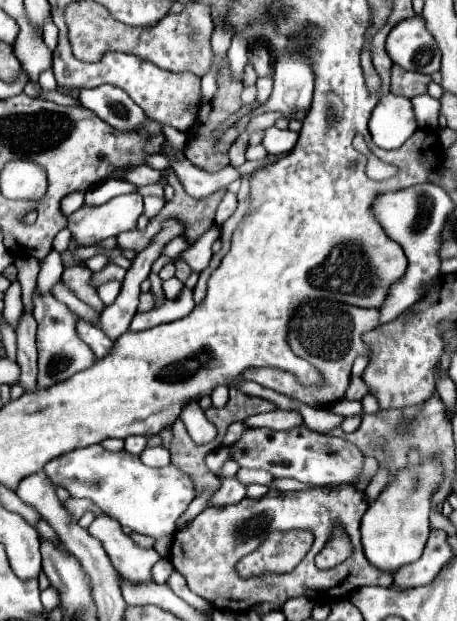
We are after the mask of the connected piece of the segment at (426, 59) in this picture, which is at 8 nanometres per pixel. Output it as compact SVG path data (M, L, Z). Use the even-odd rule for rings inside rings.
M414 16L402 20L386 40L386 50L394 64L404 70L432 74L440 68L440 48L428 32L424 18Z

